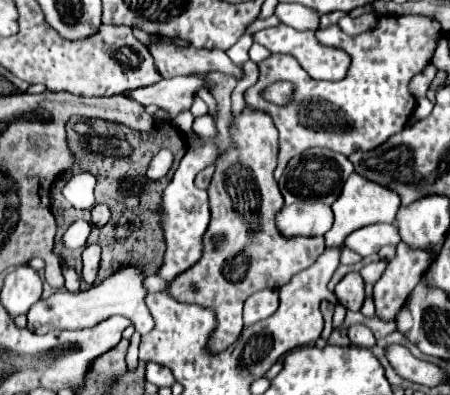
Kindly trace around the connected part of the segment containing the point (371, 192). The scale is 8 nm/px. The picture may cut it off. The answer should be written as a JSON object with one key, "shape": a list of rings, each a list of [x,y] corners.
{"shape":[[[352,174],[344,188],[342,188],[342,194],[338,196],[338,200],[332,204],[332,210],[334,210],[334,224],[332,228],[324,234],[326,238],[326,248],[338,248],[342,246],[346,234],[362,228],[362,226],[368,226],[368,224],[378,224],[378,222],[386,222],[386,224],[394,224],[394,218],[396,218],[396,212],[400,208],[400,196],[382,186],[382,184],[376,184],[376,182],[370,182],[368,178],[360,176],[360,174]]]}

